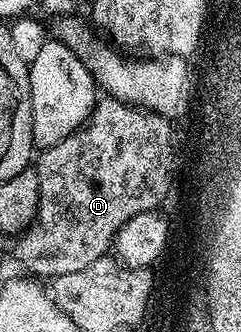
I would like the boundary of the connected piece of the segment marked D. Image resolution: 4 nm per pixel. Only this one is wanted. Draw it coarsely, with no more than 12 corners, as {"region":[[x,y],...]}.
{"region":[[97,99],[35,161],[16,240],[51,278],[109,255],[172,188],[169,117]]}

